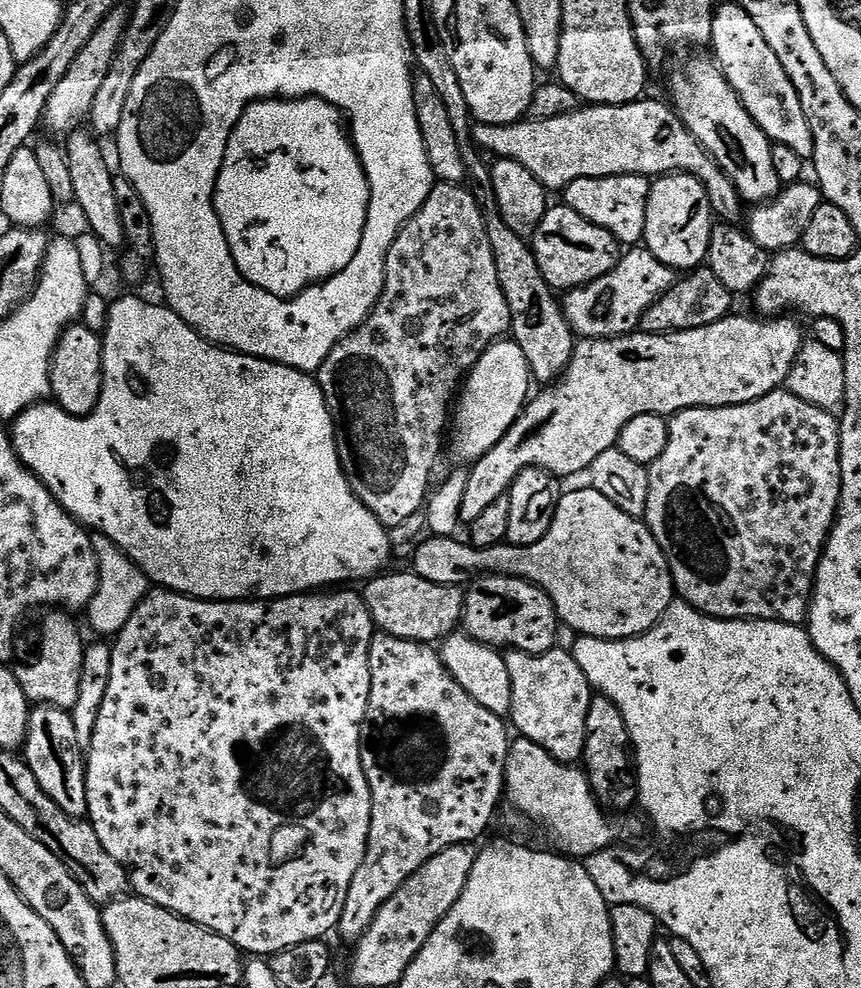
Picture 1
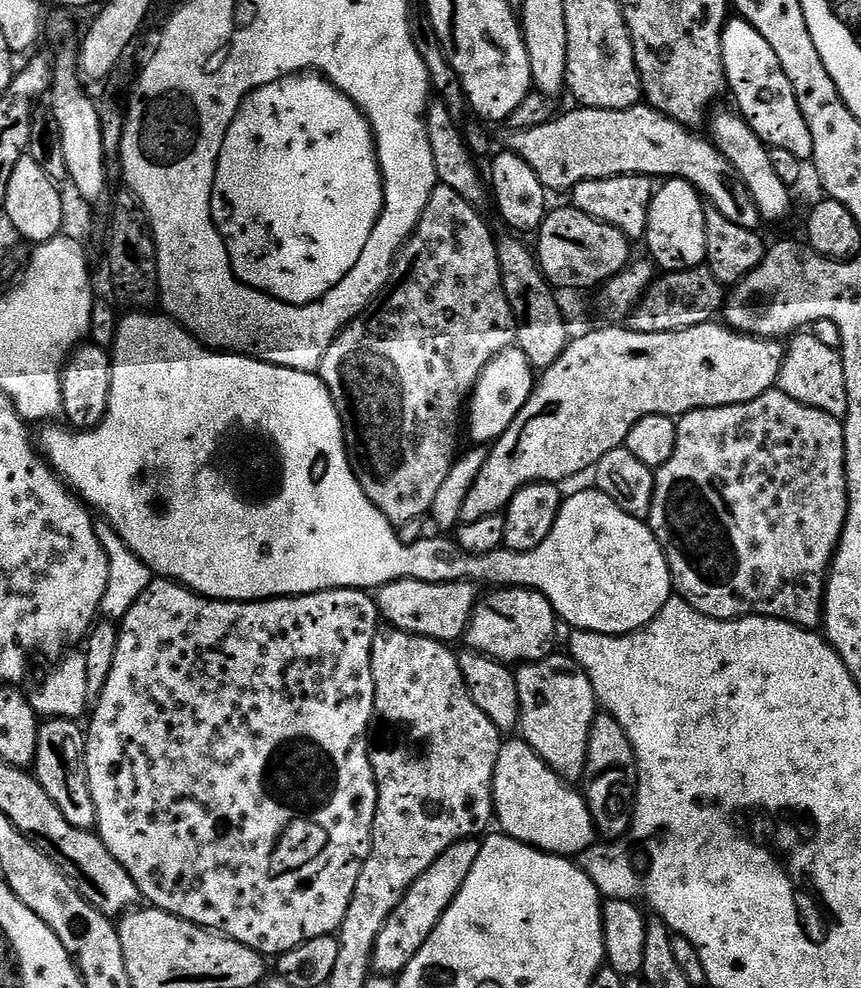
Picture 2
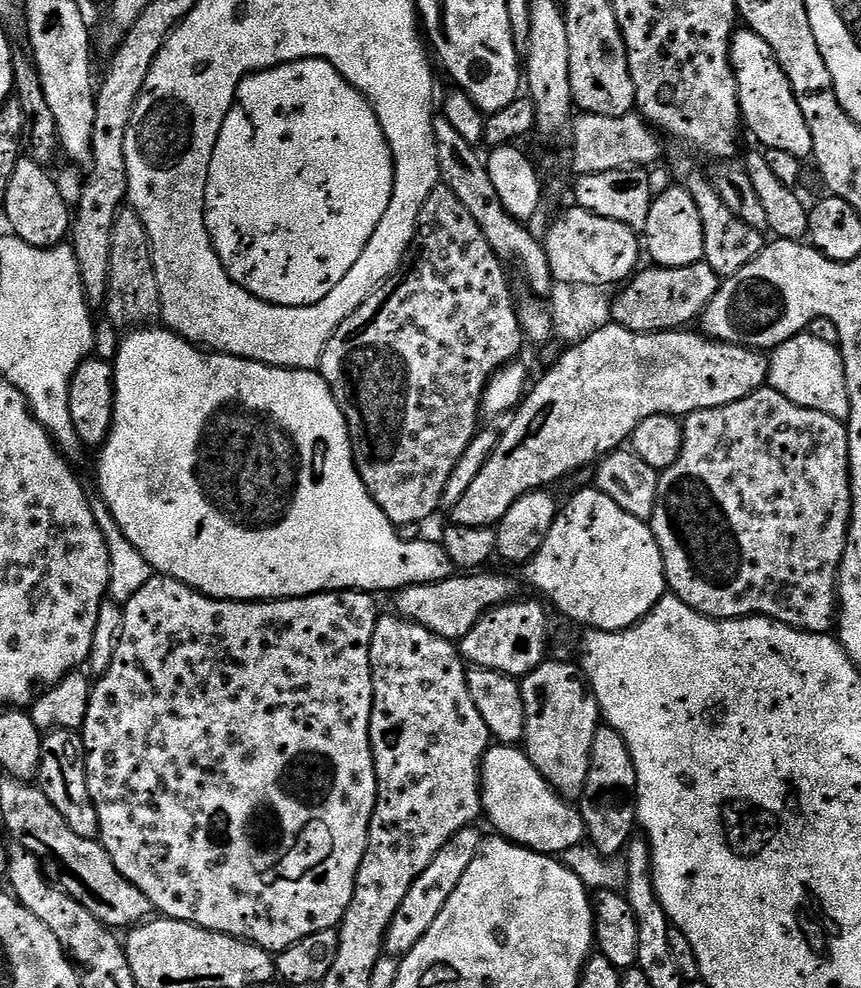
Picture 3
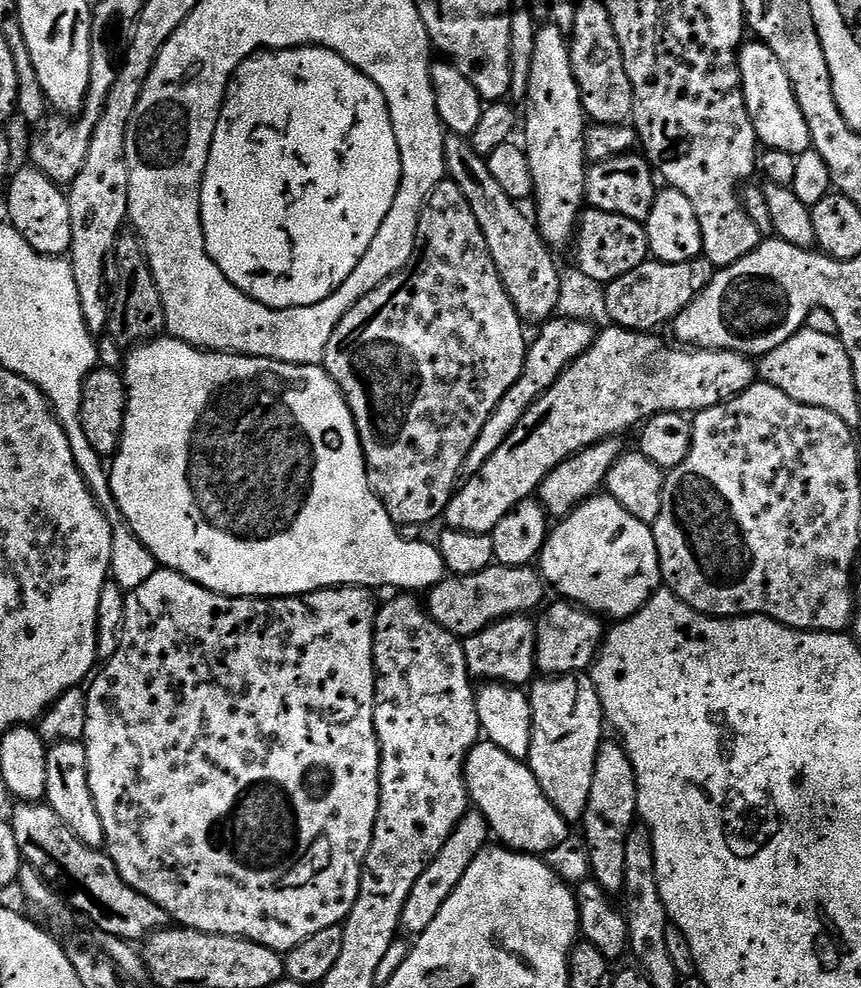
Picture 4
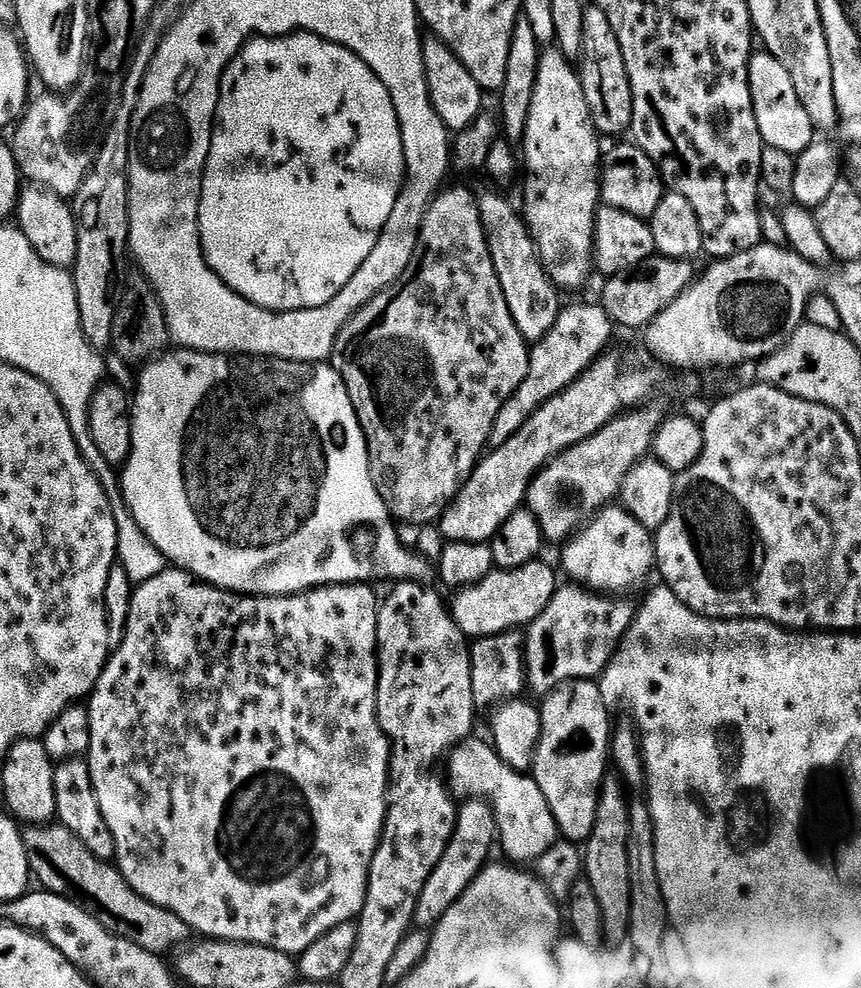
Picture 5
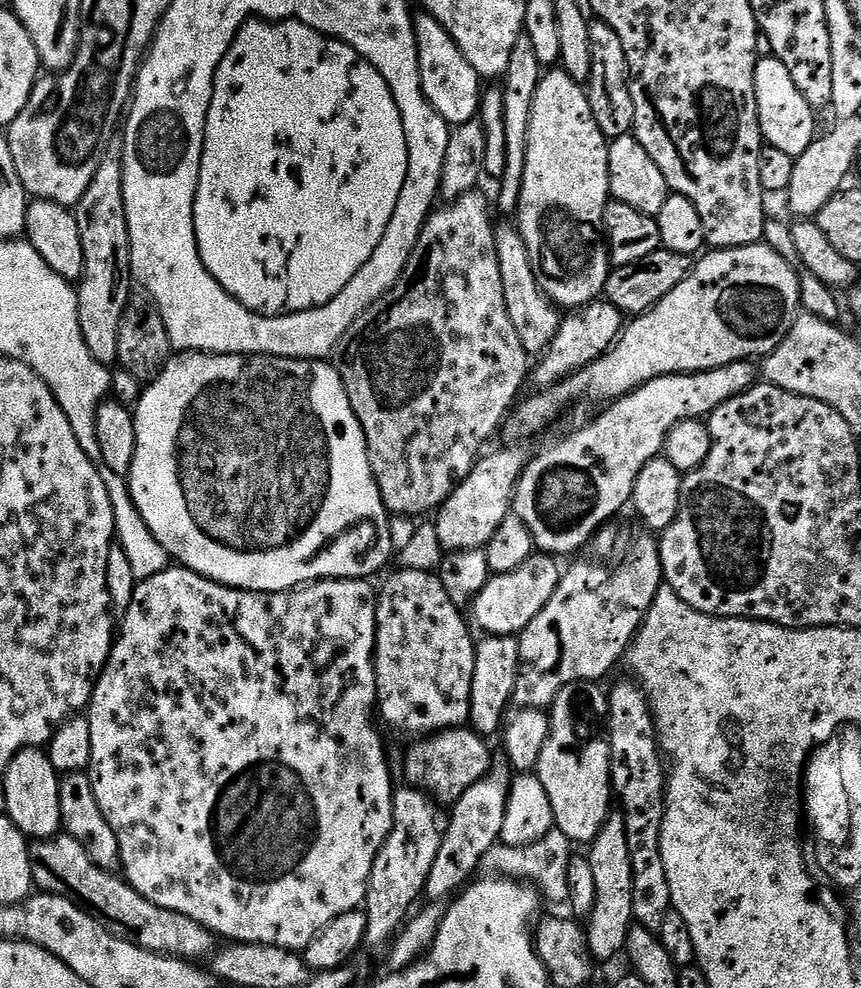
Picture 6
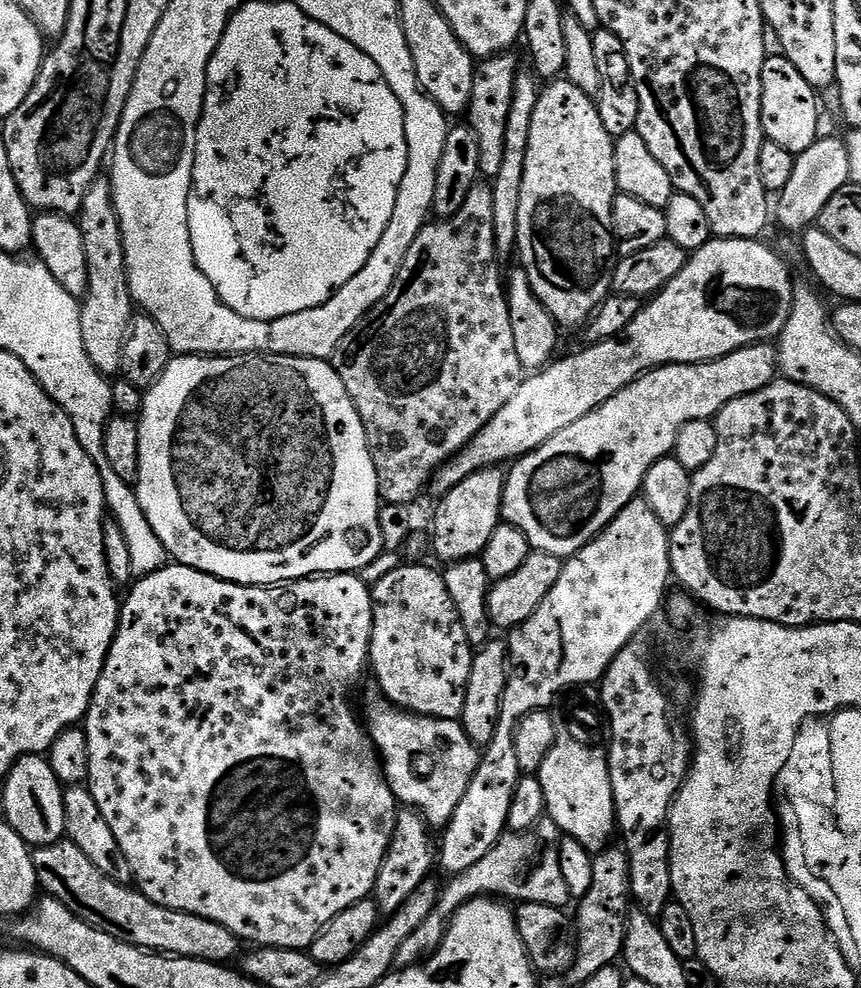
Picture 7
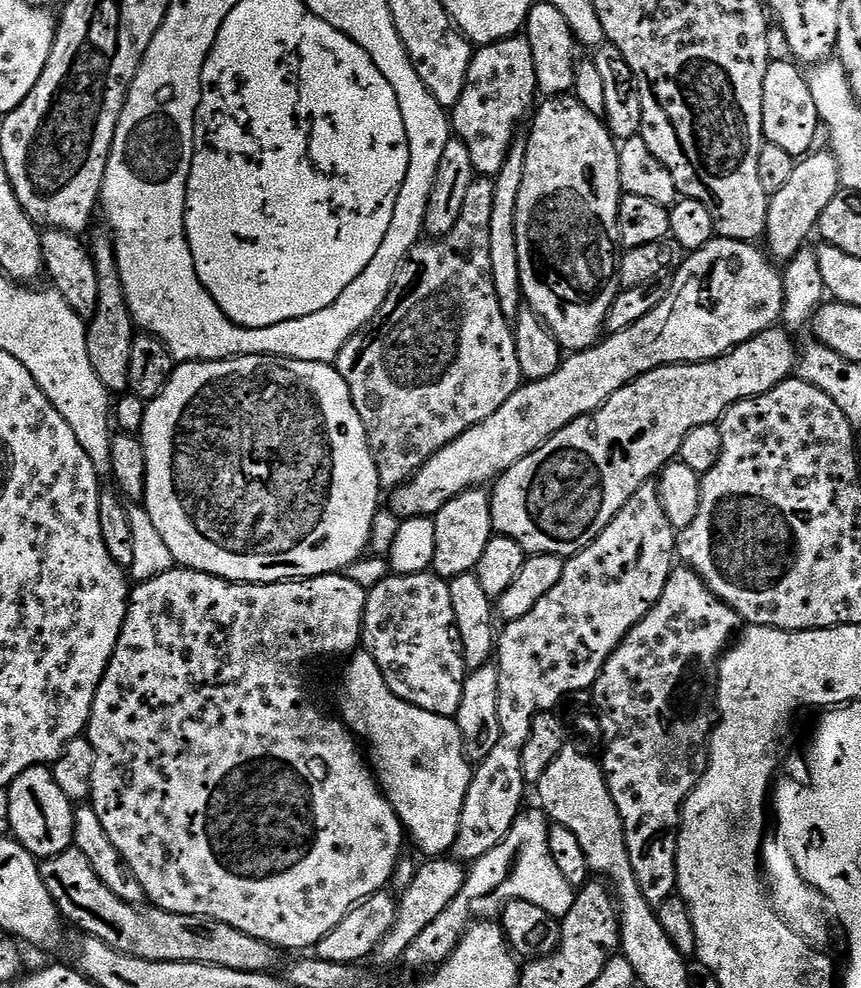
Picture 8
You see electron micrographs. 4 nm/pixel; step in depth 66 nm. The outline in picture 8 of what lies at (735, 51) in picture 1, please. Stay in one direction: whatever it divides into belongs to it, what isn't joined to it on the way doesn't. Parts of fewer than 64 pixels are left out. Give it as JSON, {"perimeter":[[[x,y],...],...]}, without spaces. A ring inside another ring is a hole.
{"perimeter":[[[773,59],[766,70],[766,82],[762,82],[762,130],[767,143],[786,150],[786,154],[804,158],[813,151],[816,131],[821,131],[822,125],[807,75],[799,63],[788,60]]]}

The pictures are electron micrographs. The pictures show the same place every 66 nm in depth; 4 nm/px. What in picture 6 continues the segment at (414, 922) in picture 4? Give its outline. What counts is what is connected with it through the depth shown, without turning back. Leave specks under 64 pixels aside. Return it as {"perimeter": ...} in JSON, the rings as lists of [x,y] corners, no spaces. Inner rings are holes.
{"perimeter":[[[493,759],[486,775],[474,782],[474,786],[470,786],[470,790],[466,790],[462,798],[451,805],[448,829],[442,838],[442,850],[438,850],[438,858],[434,858],[434,867],[430,869],[430,878],[424,887],[429,901],[444,900],[448,895],[451,897],[459,893],[473,879],[472,871],[483,865],[484,855],[496,847],[506,818],[513,779],[514,769],[507,759]]]}

